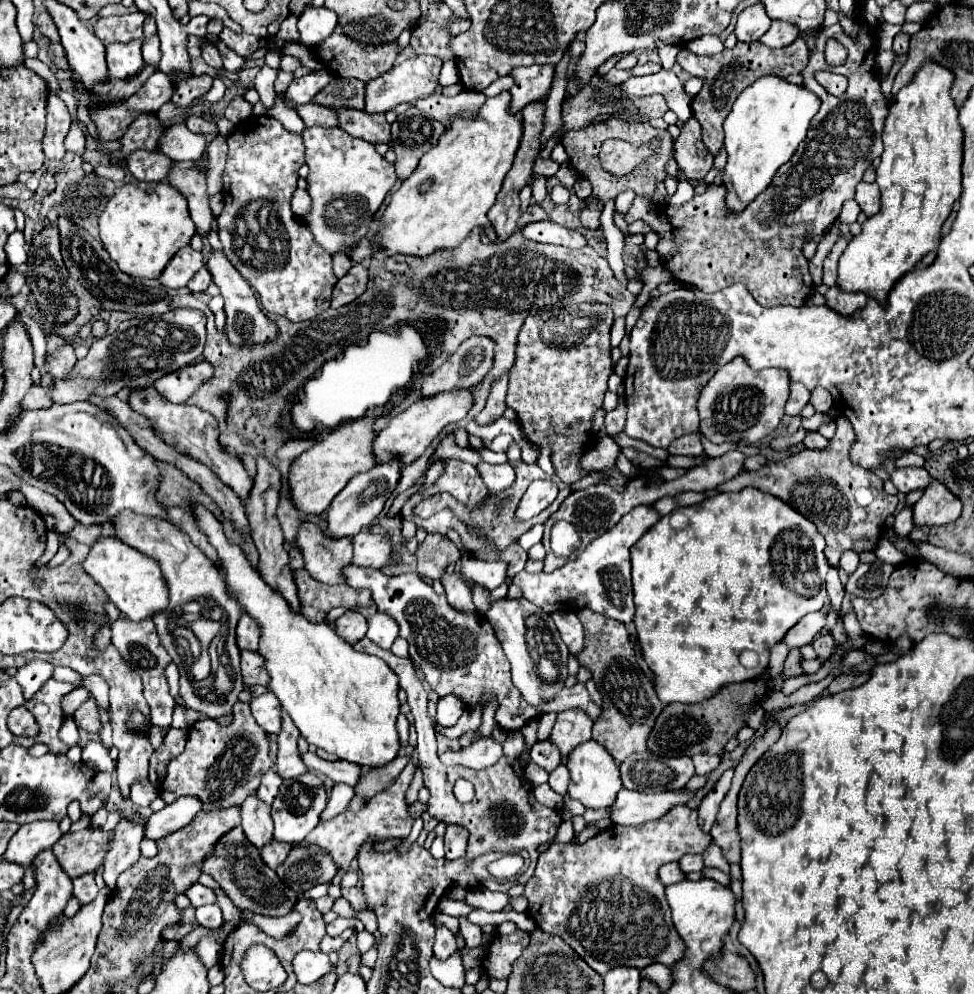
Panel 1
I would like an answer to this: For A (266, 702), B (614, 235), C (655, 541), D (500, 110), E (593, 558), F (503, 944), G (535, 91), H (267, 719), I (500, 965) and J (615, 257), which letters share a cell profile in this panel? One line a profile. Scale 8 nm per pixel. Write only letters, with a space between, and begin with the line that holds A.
A H
B J
C
D
E
F I
G

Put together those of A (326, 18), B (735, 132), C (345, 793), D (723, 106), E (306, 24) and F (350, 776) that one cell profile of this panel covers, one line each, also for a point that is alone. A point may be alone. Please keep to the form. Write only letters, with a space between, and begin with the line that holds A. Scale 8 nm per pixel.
A E
B
C
D
F

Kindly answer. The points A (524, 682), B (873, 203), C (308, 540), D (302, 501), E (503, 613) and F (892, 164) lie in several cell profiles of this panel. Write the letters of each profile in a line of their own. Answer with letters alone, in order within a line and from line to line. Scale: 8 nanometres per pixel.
A E
B
C
D
F

